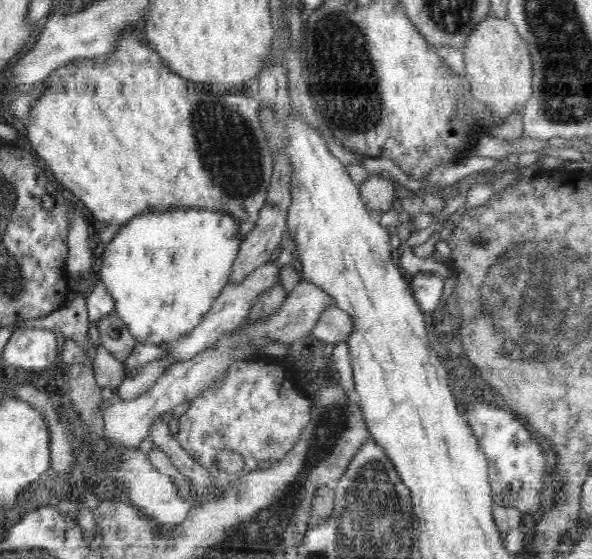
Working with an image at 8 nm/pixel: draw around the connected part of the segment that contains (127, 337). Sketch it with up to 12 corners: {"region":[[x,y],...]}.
{"region":[[114,312],[96,324],[101,345],[126,362],[136,346]]}

